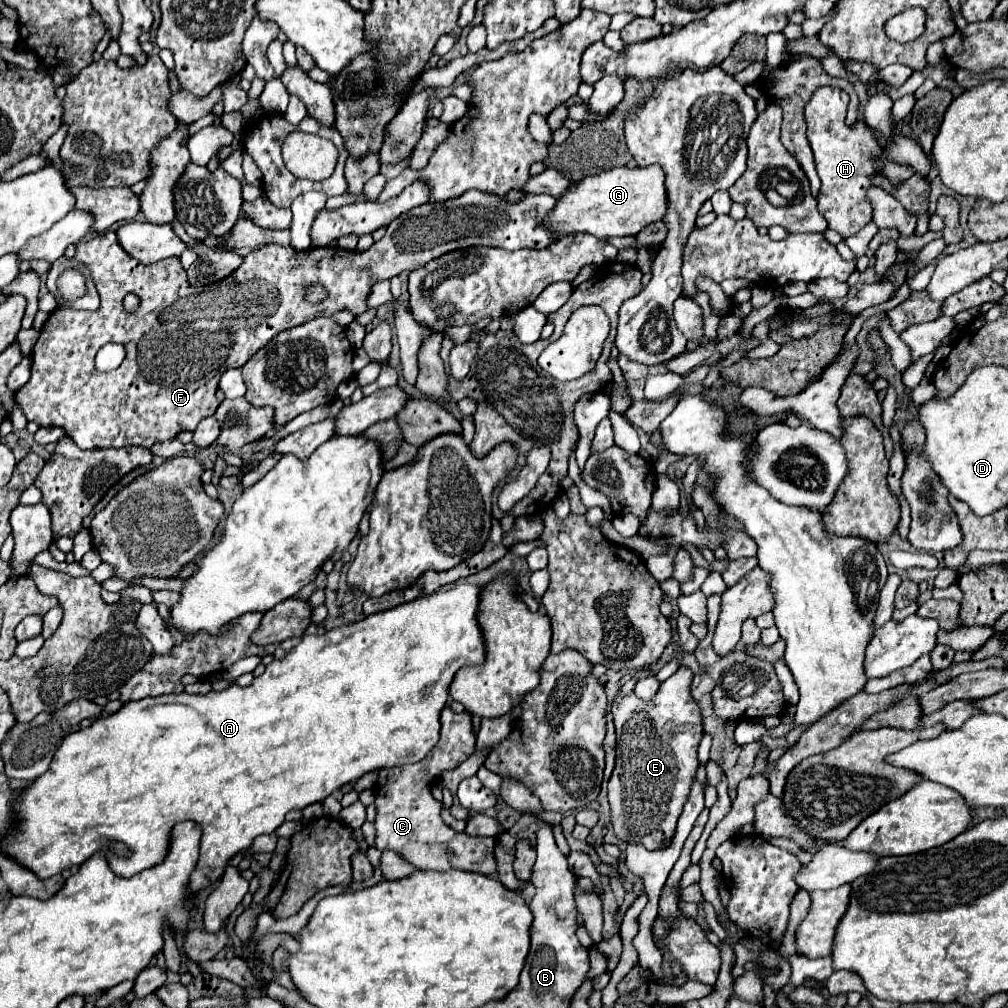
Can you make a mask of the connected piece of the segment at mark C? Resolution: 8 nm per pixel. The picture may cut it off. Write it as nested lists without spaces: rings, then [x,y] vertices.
[[[447,705],[441,711],[441,739],[429,755],[411,765],[399,765],[381,769],[375,785],[375,845],[385,851],[391,849],[409,863],[423,871],[473,871],[481,875],[493,875],[493,851],[495,839],[491,837],[467,837],[453,831],[441,819],[441,805],[431,795],[431,785],[443,771],[459,767],[475,751],[475,733],[469,713],[453,713]]]

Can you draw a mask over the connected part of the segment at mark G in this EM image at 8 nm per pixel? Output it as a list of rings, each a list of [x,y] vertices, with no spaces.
[[[617,167],[599,175],[589,175],[573,183],[549,211],[543,221],[545,229],[553,231],[553,237],[573,233],[591,233],[599,239],[637,235],[645,225],[665,215],[665,173],[661,167]]]

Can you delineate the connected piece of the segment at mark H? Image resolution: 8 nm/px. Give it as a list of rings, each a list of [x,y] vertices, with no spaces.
[[[821,87],[817,93],[813,93],[809,105],[805,107],[807,137],[815,153],[817,173],[821,177],[821,191],[817,197],[819,211],[829,229],[839,231],[843,237],[857,233],[873,219],[867,189],[873,187],[873,177],[879,173],[879,169],[875,169],[875,159],[879,159],[883,153],[881,145],[863,121],[857,121],[853,127],[845,125],[847,103],[849,95],[843,89]]]

